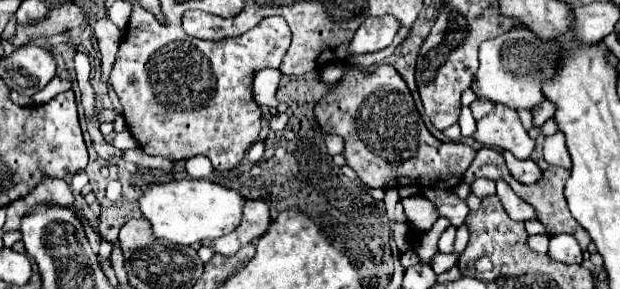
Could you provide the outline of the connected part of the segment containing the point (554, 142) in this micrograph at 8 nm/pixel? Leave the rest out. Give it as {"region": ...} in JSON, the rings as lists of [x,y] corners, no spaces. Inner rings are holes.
{"region":[[[554,133],[552,137],[546,137],[543,145],[543,156],[546,163],[570,169],[570,155],[566,151],[564,137],[560,133]]]}

